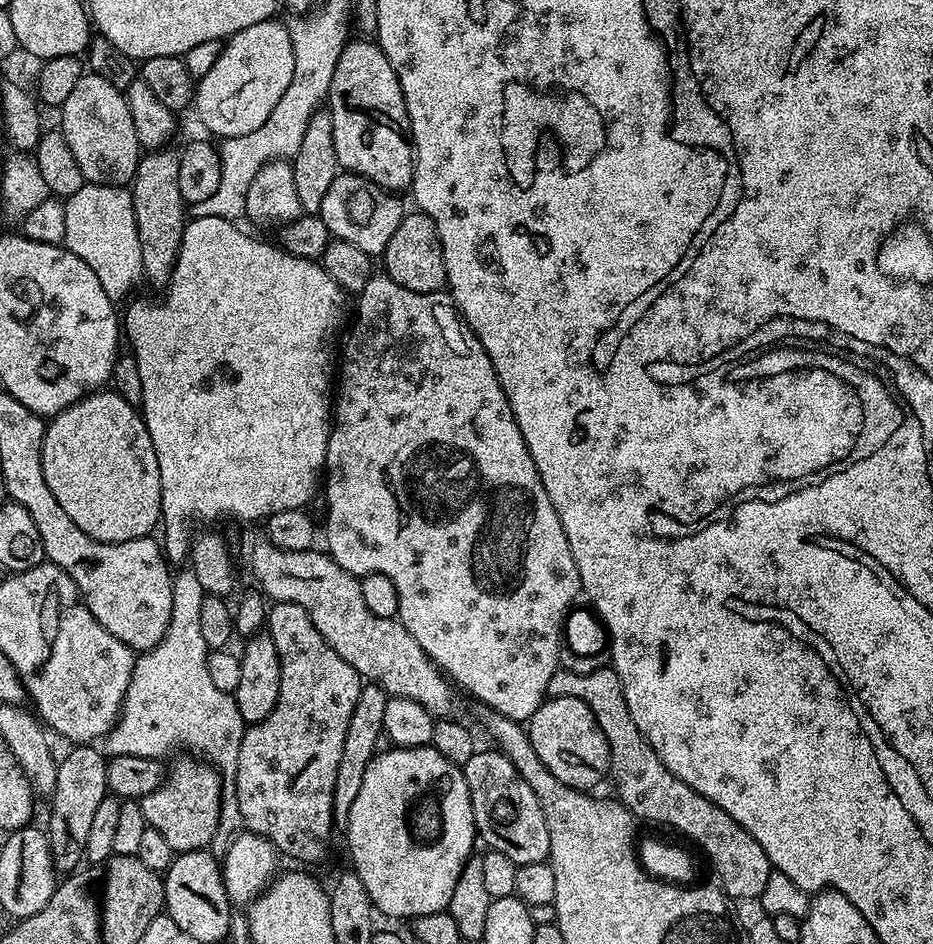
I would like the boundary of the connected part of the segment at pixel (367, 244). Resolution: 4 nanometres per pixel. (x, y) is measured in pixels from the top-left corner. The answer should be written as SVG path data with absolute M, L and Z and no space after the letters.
M341 171L334 182L330 182L330 190L326 190L326 198L322 198L318 215L326 222L329 237L350 242L350 246L358 246L358 250L376 258L383 253L386 242L390 242L394 230L398 230L406 215L400 199L399 195L379 188L373 180L367 180L357 172Z

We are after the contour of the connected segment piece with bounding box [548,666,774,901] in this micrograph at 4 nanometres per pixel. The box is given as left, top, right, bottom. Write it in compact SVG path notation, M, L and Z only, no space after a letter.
M597 666L580 672L557 670L550 678L548 696L578 698L590 706L602 734L608 740L610 780L616 783L619 803L625 805L633 817L653 820L656 824L669 824L684 836L689 836L708 855L716 871L719 887L725 896L736 900L755 901L766 890L766 882L774 871L768 855L758 842L726 810L710 803L686 782L679 780L658 758L658 754L646 742L646 738L634 726L630 706L626 706L626 694L622 694L622 682L615 668Z

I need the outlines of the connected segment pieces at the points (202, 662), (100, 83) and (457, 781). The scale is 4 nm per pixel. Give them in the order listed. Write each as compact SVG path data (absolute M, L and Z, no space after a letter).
M185 568L173 577L170 624L163 636L163 641L151 651L137 657L136 664L132 668L131 680L124 692L120 717L105 739L104 750L107 755L111 756L130 754L134 757L150 757L160 760L174 750L183 749L186 751L183 753L196 758L208 759L219 771L223 784L219 822L210 845L213 855L222 856L226 853L231 841L244 828L244 819L238 807L235 780L238 750L241 749L241 739L244 737L246 725L244 719L241 718L241 712L237 710L235 697L229 692L218 689L218 686L211 681L210 672L206 667L208 649L202 639L202 630L199 629L199 608L202 607L202 598L205 595L204 587L201 586L196 572L191 568Z
M85 74L80 77L78 86L74 86L74 94L66 98L58 116L59 127L81 167L85 181L124 186L136 175L142 147L134 130L128 97L123 91L100 76Z
M431 746L389 749L389 752L377 751L366 766L362 786L350 808L346 830L348 848L352 851L351 867L368 891L377 913L411 918L443 912L450 894L454 894L458 874L462 874L464 863L473 855L472 843L478 840L464 774Z

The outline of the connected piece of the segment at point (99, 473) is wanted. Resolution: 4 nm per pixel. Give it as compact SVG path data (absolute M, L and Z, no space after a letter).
M97 390L47 421L44 429L44 445L42 446L42 470L46 474L46 486L50 486L50 494L54 494L54 498L58 498L58 506L62 506L62 510L66 510L66 514L70 514L74 523L94 540L103 540L114 544L120 544L124 540L137 540L140 536L148 536L151 533L151 528L155 524L157 527L161 523L160 467L148 427L144 425L143 415L133 405L127 404L115 390Z

